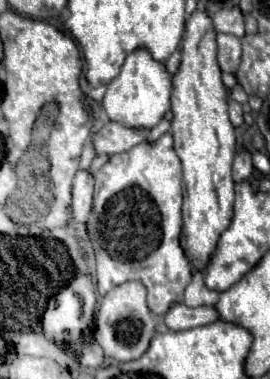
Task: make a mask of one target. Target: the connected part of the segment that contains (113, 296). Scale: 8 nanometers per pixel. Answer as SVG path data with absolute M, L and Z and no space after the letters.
M130 280L130 282L116 286L114 290L110 290L102 298L102 304L94 318L94 324L96 324L94 338L102 346L106 356L110 356L118 362L130 362L130 360L140 358L148 350L152 336L156 334L156 324L150 314L148 304L146 304L144 284L140 280Z

